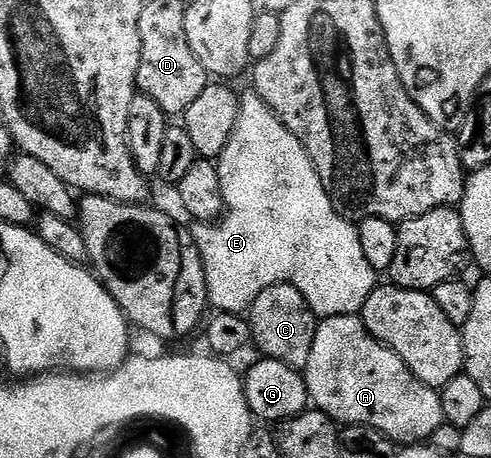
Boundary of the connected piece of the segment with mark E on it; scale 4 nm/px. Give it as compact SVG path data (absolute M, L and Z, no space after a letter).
M248 90L245 96L243 93L239 97L239 112L234 132L230 134L230 140L226 142L222 154L218 157L216 173L220 179L220 197L224 200L224 213L215 222L200 222L195 225L196 228L191 229L192 237L204 263L208 303L215 311L247 313L254 298L258 298L258 294L262 294L262 290L266 290L266 286L275 284L294 286L294 290L298 290L298 294L302 294L302 298L306 298L310 310L318 318L354 316L363 309L366 298L370 298L372 291L378 287L378 273L370 266L370 262L366 262L362 242L358 242L356 224L348 221L351 219L345 218L336 211L332 200L322 186L322 178L318 178L318 170L314 170L314 162L310 162L310 154L306 154L302 142L298 142L298 138L294 138L294 134L290 134L290 130L286 130L286 126L272 113L270 106L266 106L266 102L262 102L262 98L254 90Z

